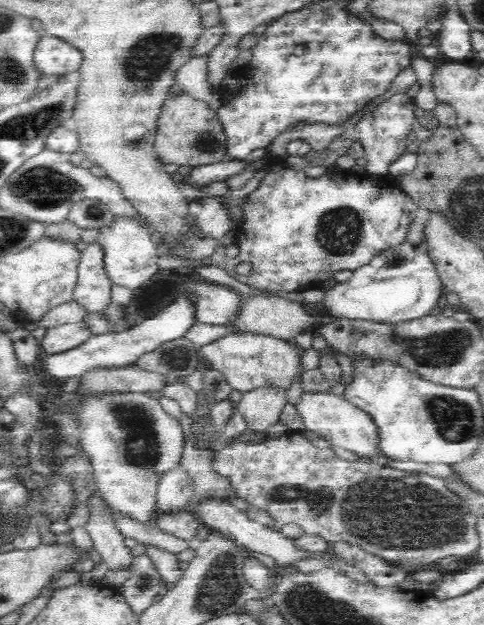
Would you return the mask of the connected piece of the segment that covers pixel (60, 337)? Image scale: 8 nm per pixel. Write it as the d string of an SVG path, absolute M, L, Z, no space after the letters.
M83 321L47 328L47 332L40 342L42 349L50 353L66 351L86 343L94 334Z

